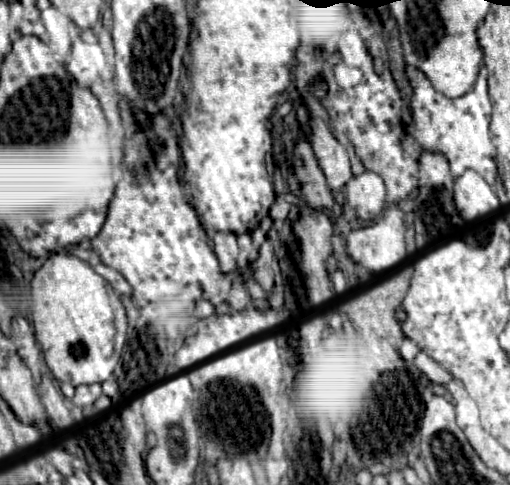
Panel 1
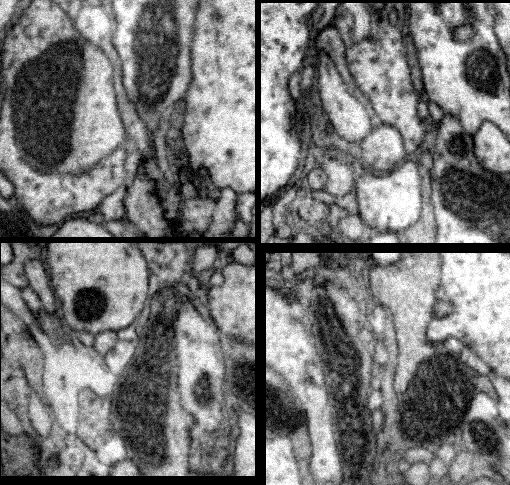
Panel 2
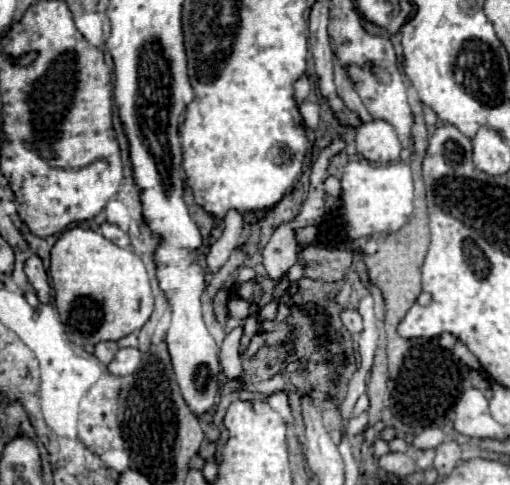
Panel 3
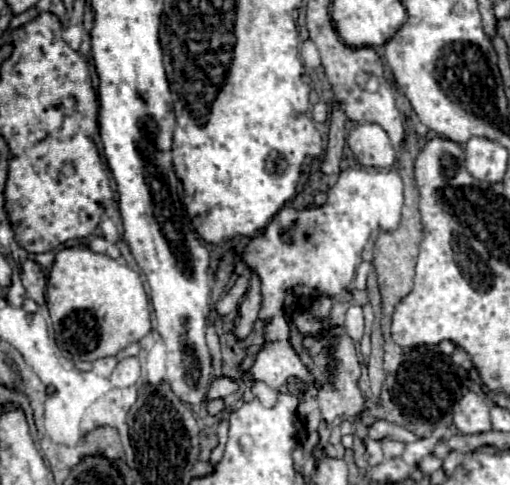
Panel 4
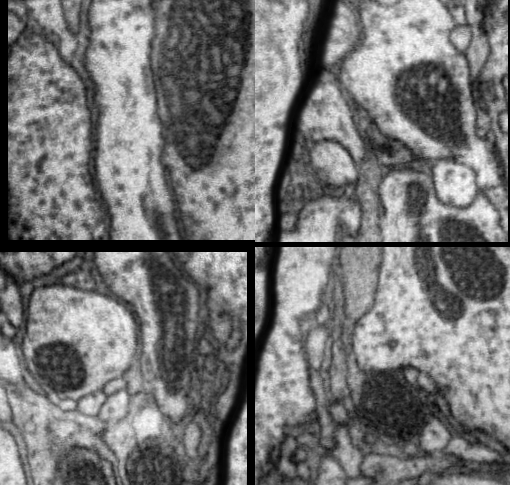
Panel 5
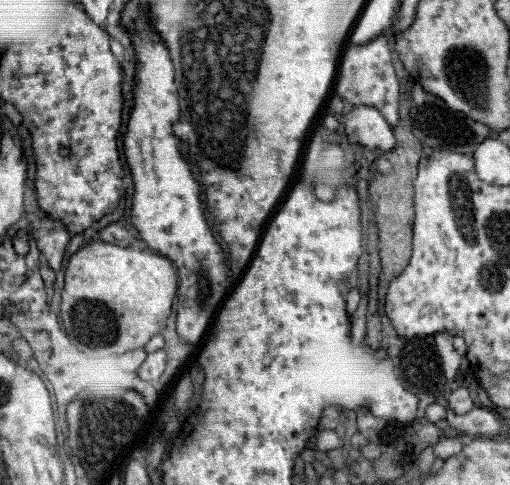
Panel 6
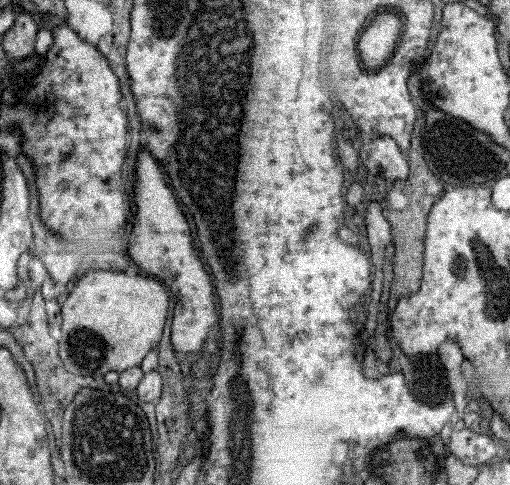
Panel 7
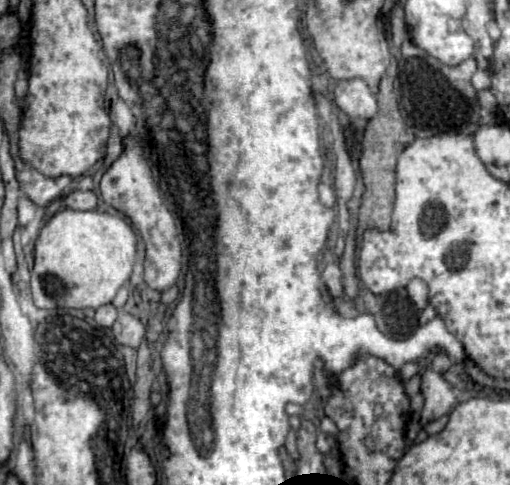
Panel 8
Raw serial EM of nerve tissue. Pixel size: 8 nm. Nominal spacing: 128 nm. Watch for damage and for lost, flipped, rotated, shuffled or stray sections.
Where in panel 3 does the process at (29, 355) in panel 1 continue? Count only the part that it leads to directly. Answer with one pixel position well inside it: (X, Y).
(34, 268)

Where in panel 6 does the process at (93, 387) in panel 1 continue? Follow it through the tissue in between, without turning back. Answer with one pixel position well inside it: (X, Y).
(131, 362)

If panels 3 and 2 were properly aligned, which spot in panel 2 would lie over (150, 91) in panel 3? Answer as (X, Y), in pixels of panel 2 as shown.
(149, 85)

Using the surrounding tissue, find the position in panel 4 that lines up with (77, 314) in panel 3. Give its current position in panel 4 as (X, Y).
(73, 330)

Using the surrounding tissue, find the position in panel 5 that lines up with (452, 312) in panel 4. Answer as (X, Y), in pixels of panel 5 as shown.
(414, 337)

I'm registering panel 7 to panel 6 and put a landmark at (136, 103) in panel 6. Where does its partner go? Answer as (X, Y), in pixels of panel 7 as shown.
(130, 130)

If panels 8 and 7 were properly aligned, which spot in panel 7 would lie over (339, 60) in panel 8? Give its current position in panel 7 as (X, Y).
(367, 116)

